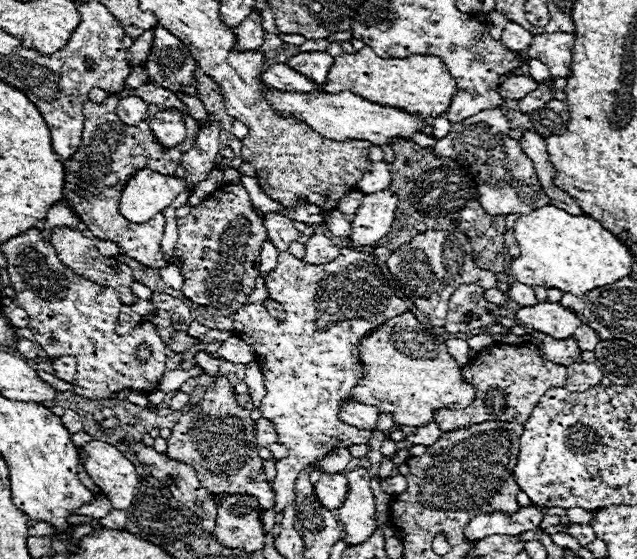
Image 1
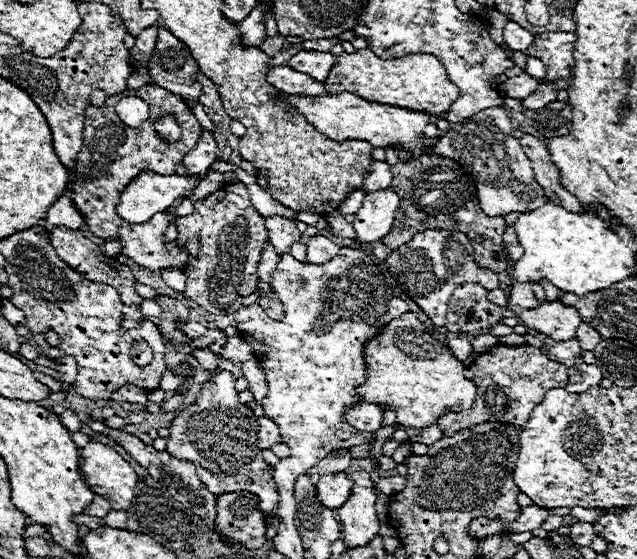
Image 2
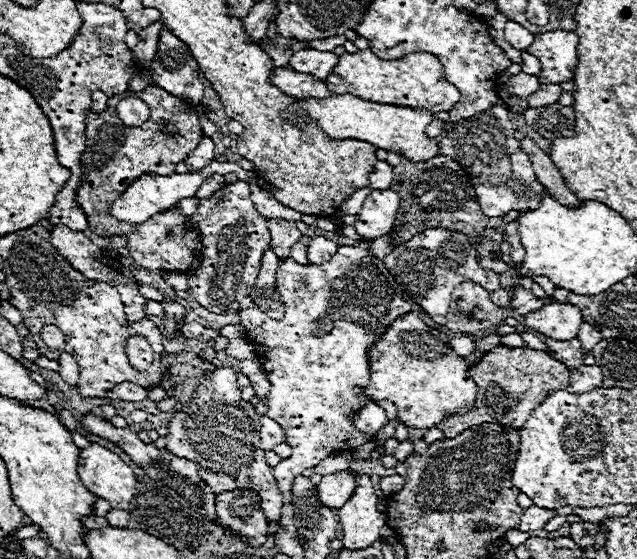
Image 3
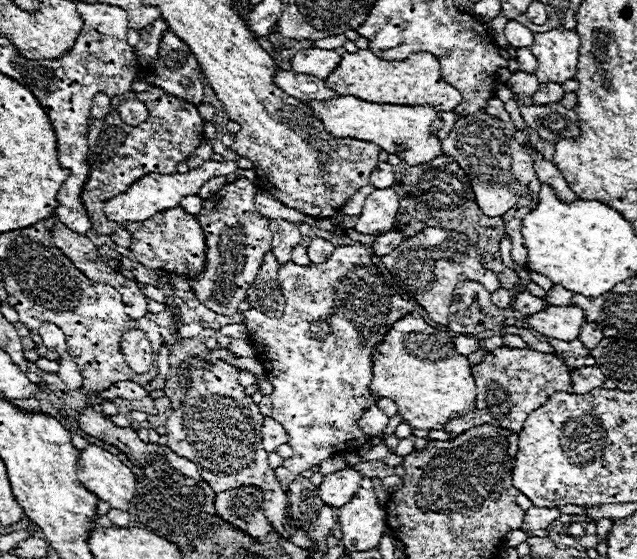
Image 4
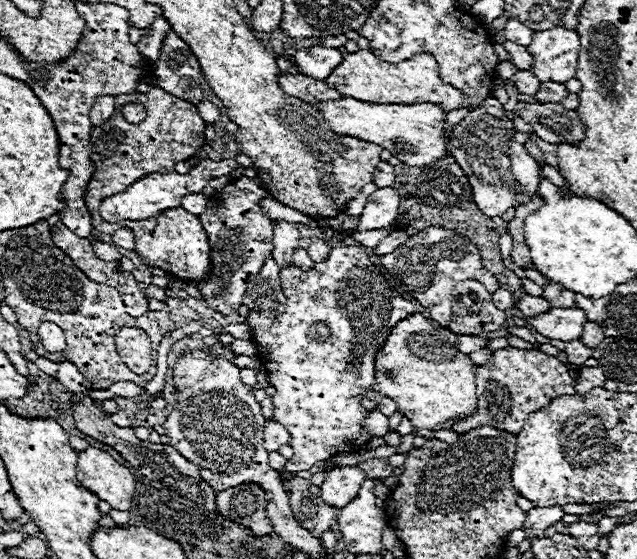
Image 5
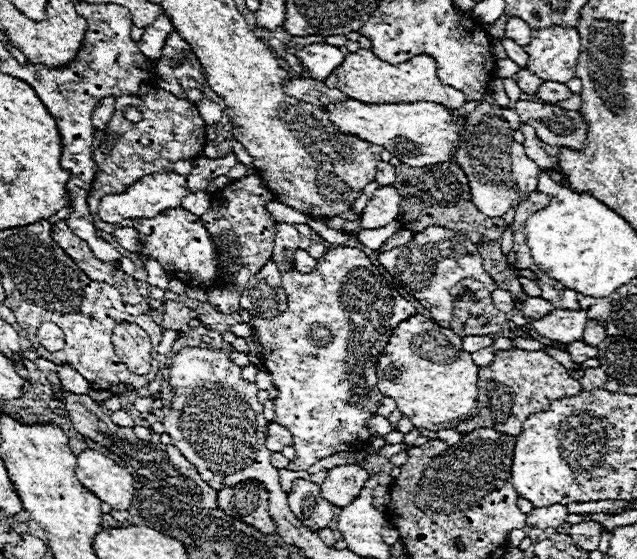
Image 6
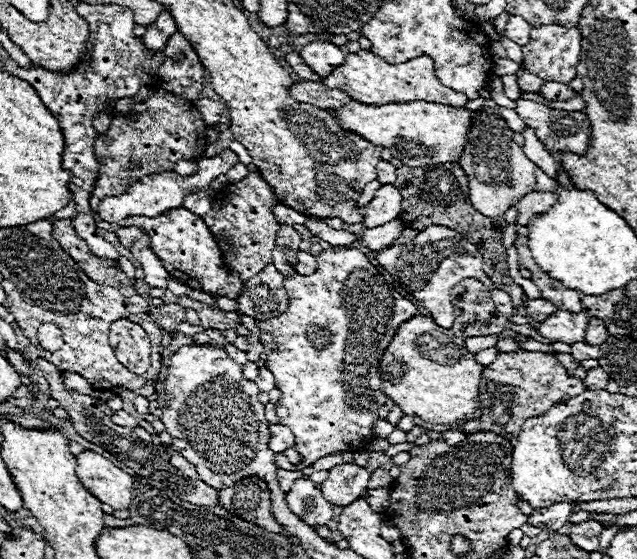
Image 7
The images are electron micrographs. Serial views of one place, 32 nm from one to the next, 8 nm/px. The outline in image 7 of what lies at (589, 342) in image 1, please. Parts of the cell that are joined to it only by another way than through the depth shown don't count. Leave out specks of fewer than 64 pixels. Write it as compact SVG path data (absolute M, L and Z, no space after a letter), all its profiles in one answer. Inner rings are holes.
M590 318L588 326L586 326L586 336L584 336L584 340L590 342L590 346L598 346L598 344L602 344L606 338L608 338L606 326L604 326L598 318Z

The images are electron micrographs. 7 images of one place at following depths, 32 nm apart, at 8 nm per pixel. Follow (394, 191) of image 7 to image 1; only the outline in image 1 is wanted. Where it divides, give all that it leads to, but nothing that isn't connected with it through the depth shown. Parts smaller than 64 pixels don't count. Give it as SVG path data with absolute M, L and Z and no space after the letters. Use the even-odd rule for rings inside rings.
M380 190L378 194L368 194L362 198L360 208L354 214L352 236L348 238L352 246L372 246L390 232L394 210L398 206L398 196L390 190Z

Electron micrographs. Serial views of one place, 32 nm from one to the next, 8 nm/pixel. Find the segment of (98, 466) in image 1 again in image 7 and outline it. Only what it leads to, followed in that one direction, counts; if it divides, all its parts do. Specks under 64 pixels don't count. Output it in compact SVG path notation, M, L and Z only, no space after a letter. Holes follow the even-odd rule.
M86 450L76 456L76 476L100 502L112 506L114 510L128 510L132 502L132 482L134 478L122 468L114 466L102 454Z

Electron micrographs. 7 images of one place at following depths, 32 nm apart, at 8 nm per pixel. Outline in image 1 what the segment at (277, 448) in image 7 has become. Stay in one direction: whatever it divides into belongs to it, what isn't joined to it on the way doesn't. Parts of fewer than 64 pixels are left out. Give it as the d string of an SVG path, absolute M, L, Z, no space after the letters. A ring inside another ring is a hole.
M260 418L256 422L256 444L268 448L274 442L278 442L278 434L276 434L274 426L270 422L266 422L266 418Z

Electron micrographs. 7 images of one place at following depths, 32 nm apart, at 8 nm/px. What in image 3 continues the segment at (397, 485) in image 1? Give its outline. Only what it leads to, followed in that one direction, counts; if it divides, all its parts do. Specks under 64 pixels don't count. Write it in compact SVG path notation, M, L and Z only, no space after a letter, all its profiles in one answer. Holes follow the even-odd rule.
M399 475L388 476L380 479L380 489L386 496L391 496L394 492L398 492L405 484L404 477Z

